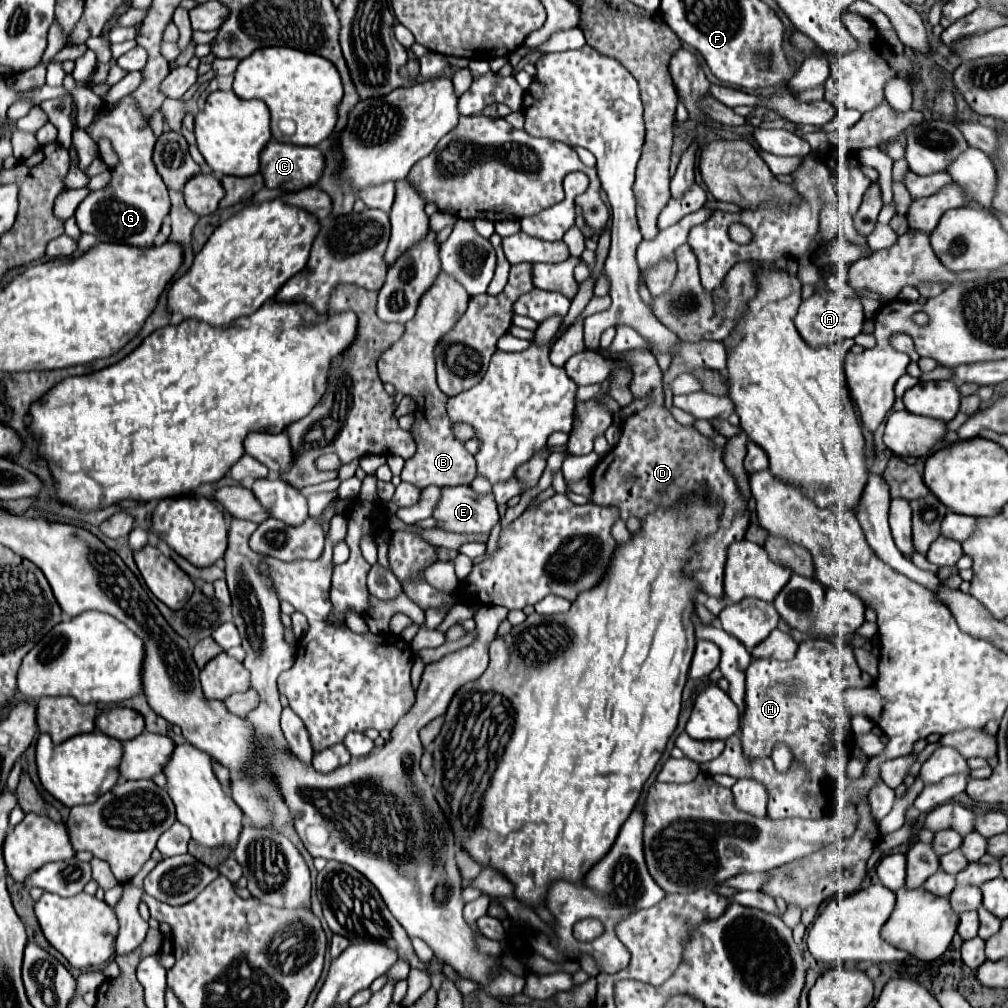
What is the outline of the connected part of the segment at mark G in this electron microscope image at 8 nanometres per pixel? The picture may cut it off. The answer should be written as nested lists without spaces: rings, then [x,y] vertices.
[[[126,95],[104,117],[94,119],[86,133],[96,143],[100,139],[108,139],[112,143],[114,153],[118,155],[118,165],[110,167],[110,183],[104,189],[90,191],[88,197],[78,205],[74,217],[78,221],[80,231],[92,233],[98,241],[104,243],[150,247],[160,231],[162,219],[170,211],[170,199],[168,189],[152,163],[156,135],[146,123],[144,113],[138,109],[138,103],[130,99],[130,95]]]

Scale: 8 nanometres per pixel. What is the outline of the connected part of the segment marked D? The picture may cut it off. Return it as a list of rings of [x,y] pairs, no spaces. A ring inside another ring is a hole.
[[[630,349],[622,355],[622,361],[628,363],[632,371],[630,391],[636,399],[648,399],[648,405],[626,417],[620,431],[620,439],[610,453],[606,453],[600,463],[594,467],[592,481],[592,501],[596,505],[610,505],[620,511],[620,517],[626,521],[630,515],[644,519],[648,513],[656,509],[656,505],[672,505],[682,493],[694,493],[702,487],[702,491],[716,491],[722,499],[722,517],[718,531],[704,539],[698,545],[696,561],[690,563],[690,575],[702,585],[706,595],[722,597],[722,575],[726,565],[728,545],[734,541],[742,541],[750,523],[748,505],[742,499],[734,477],[728,473],[722,461],[722,447],[714,449],[710,439],[700,435],[694,427],[680,425],[670,411],[664,407],[664,389],[662,389],[662,371],[656,363],[656,357],[648,349]],[[642,471],[642,479],[640,473]]]

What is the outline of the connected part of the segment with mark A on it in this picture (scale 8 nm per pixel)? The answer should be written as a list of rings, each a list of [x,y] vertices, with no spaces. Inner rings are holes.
[[[830,289],[818,291],[812,297],[804,299],[794,317],[794,325],[796,325],[798,333],[806,339],[806,343],[810,343],[814,347],[820,347],[820,345],[832,347],[840,339],[856,337],[862,331],[862,323],[864,323],[864,309],[862,309],[860,297],[842,295],[842,293],[830,291]]]

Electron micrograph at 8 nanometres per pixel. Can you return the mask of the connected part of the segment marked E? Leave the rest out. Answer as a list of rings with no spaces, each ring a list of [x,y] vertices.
[[[470,485],[458,487],[442,487],[442,501],[438,501],[438,509],[434,509],[436,527],[452,533],[488,533],[498,521],[498,509],[494,495],[478,495]]]

